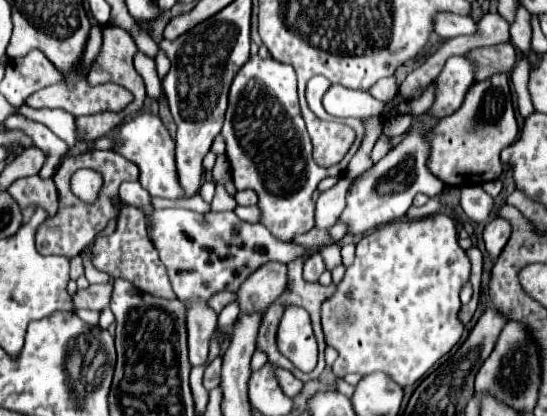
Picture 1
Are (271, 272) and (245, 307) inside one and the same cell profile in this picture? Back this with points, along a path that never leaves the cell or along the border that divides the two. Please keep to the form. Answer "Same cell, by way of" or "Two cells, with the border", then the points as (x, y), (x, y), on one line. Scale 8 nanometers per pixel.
Same cell, by way of (252, 287)

